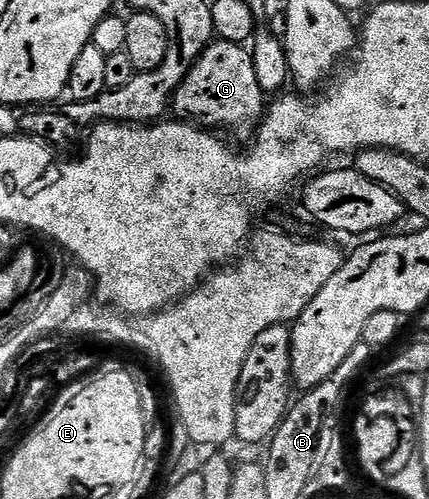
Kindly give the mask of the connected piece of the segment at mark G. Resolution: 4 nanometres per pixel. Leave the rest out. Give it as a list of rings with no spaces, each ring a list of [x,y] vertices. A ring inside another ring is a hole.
[[[213,40],[176,89],[170,109],[177,118],[195,123],[201,130],[229,129],[238,140],[251,142],[266,112],[266,94],[258,87],[251,52],[242,45]]]

